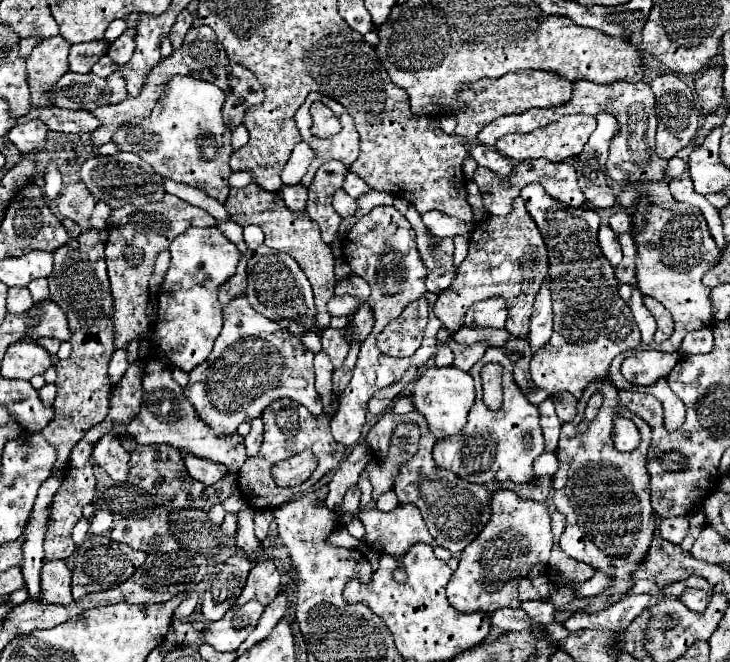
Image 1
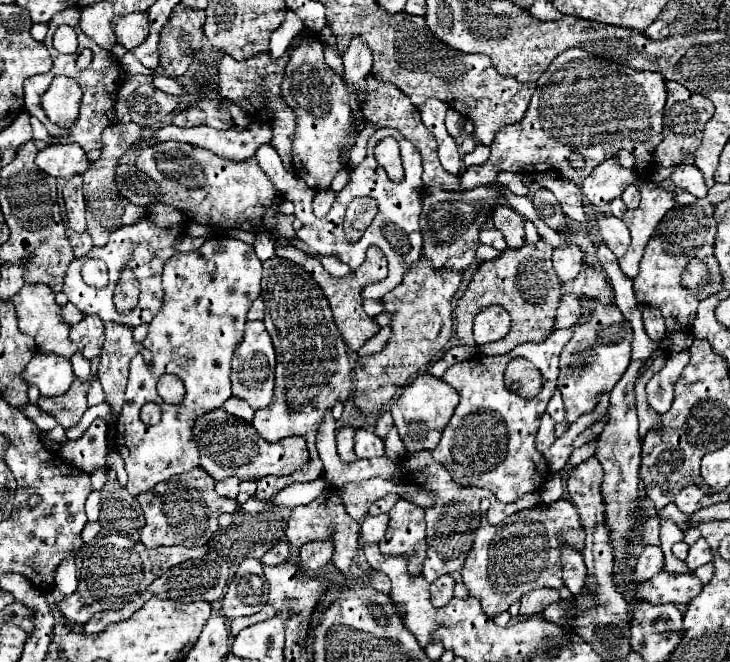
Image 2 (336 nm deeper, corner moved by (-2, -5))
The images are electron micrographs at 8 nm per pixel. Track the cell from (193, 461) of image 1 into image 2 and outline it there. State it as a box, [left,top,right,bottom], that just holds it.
[216,477,238,497]

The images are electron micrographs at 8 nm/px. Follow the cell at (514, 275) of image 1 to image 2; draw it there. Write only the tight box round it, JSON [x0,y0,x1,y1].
[456,239,560,355]

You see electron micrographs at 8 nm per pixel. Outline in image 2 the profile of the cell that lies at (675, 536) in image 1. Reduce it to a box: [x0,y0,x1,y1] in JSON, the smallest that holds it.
[632,545,664,581]

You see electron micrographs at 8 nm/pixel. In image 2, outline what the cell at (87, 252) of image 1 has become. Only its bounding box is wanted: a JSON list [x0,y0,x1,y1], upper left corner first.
[38,357,100,429]

